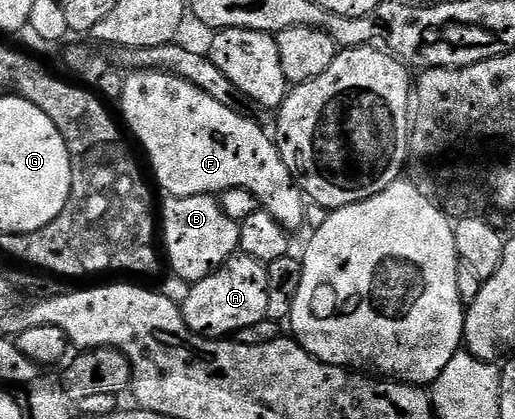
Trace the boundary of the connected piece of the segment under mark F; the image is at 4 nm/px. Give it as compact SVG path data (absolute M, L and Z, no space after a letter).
M132 71L124 79L124 91L119 97L118 106L124 114L126 127L128 122L127 130L132 130L137 141L144 146L161 189L168 191L164 193L171 197L190 197L216 195L226 189L246 189L254 193L261 208L270 212L289 233L296 233L303 225L309 207L306 196L292 179L290 169L286 169L275 138L269 132L267 135L264 132L267 130L255 118L234 113L226 109L226 105L218 105L214 97L202 93L202 89L190 81L165 71Z

